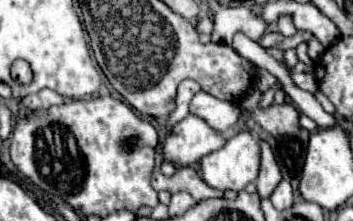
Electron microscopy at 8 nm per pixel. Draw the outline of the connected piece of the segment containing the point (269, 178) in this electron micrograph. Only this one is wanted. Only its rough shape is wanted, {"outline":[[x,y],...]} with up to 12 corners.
{"outline":[[262,140],[262,162],[256,178],[260,198],[282,180],[270,144]]}

